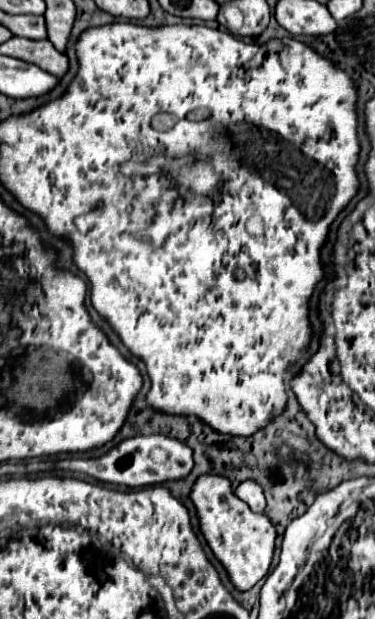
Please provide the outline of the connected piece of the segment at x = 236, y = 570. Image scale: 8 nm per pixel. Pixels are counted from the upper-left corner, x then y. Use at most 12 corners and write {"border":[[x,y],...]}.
{"border":[[199,476],[199,528],[239,592],[267,576],[277,532],[229,478]]}

